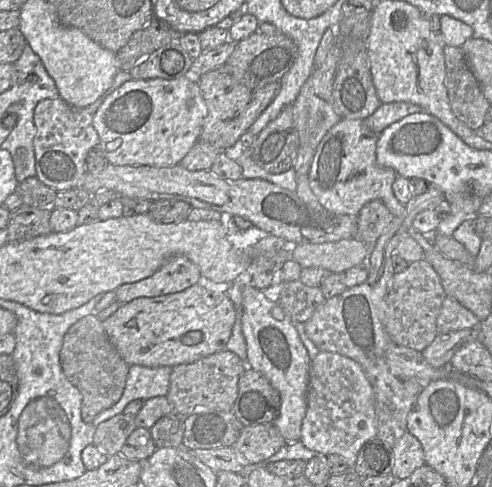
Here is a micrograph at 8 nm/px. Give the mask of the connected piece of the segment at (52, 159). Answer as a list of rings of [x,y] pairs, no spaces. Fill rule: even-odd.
[[[60,97],[45,99],[35,107],[34,124],[35,177],[57,192],[81,188],[86,173],[87,154],[99,143],[98,134],[93,127],[93,115],[84,108],[69,105]]]

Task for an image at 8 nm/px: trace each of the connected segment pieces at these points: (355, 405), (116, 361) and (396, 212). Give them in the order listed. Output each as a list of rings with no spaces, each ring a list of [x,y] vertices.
[[[319,351],[311,360],[307,388],[307,410],[301,426],[300,442],[323,456],[337,454],[343,457],[350,471],[354,471],[358,453],[370,439],[377,437],[375,396],[371,382],[362,367],[343,355]]]
[[[93,314],[74,323],[63,338],[60,363],[66,378],[81,392],[81,418],[91,423],[101,411],[112,407],[121,398],[130,365],[121,357],[110,341],[103,321]]]
[[[341,119],[325,134],[308,172],[310,188],[325,209],[336,214],[358,216],[367,203],[381,200],[394,218],[403,215],[405,205],[396,199],[392,191],[398,174],[392,168],[377,163],[377,140],[378,135],[359,119]]]

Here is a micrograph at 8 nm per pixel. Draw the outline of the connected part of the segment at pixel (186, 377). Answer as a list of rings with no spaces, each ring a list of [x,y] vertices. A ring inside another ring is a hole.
[[[225,349],[193,363],[172,367],[170,386],[166,397],[173,412],[185,417],[198,407],[232,411],[238,394],[239,378],[246,368],[246,362],[242,361],[235,353]]]

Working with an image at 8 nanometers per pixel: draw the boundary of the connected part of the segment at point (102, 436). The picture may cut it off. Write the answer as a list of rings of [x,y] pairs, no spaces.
[[[117,414],[96,426],[93,444],[107,457],[114,456],[135,429],[135,416]]]

